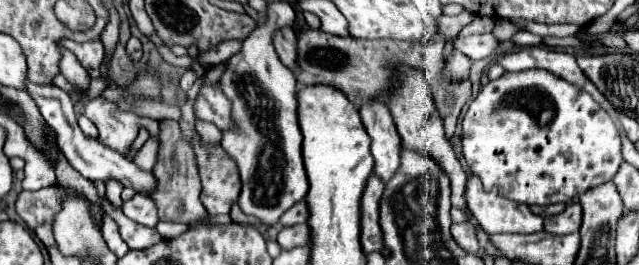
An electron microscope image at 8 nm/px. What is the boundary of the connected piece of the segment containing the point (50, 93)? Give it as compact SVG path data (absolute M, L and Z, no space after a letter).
M26 81L26 91L36 101L36 105L38 105L42 117L46 119L46 123L56 131L56 135L58 135L58 149L64 153L68 163L82 177L86 177L86 179L100 179L100 181L108 181L112 177L112 179L118 179L124 187L136 189L138 193L152 193L156 189L158 181L156 181L156 177L150 171L142 171L134 161L130 161L130 159L126 159L122 155L116 155L116 151L110 151L108 147L102 147L98 141L88 139L80 131L76 115L74 115L74 109L72 109L74 103L72 103L68 93L64 93L62 89L58 89L54 85L36 85L36 83L30 83L30 81Z

